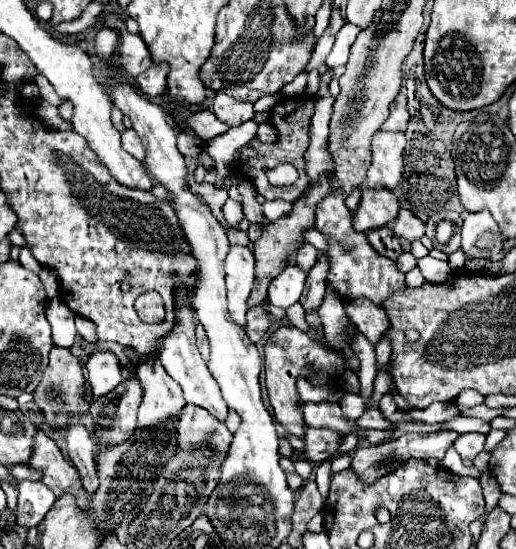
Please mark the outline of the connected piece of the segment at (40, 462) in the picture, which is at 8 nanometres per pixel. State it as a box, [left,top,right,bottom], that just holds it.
[26,429,88,507]

